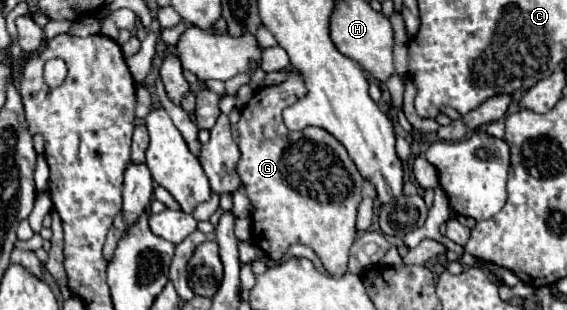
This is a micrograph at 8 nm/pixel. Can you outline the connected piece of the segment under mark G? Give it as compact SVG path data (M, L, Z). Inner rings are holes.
M292 70L282 84L260 88L260 90L254 94L254 98L246 104L246 108L242 110L242 118L238 120L238 124L234 124L234 128L232 128L232 136L234 136L234 140L236 140L236 144L240 146L240 152L242 152L240 162L238 162L238 174L240 174L240 178L242 178L244 192L246 192L246 196L250 198L252 208L254 208L254 212L252 212L252 238L254 238L254 242L256 242L272 260L280 260L282 254L286 252L286 248L288 248L290 244L300 242L300 244L304 244L304 246L310 246L310 248L316 252L316 256L320 258L324 270L326 270L330 276L344 276L344 274L346 274L346 268L348 268L348 250L350 250L350 246L352 246L352 242L354 242L354 238L356 238L356 208L358 208L358 204L360 204L360 200L362 200L362 196L360 196L360 186L362 186L362 180L364 180L364 178L362 178L360 172L356 170L354 162L348 158L346 148L344 148L330 132L326 132L324 128L308 126L308 128L304 128L304 130L300 130L300 132L290 132L290 130L284 126L284 122L282 122L282 108L294 104L294 102L300 100L304 94L306 94L304 80L302 80L302 76L300 76L296 70Z

